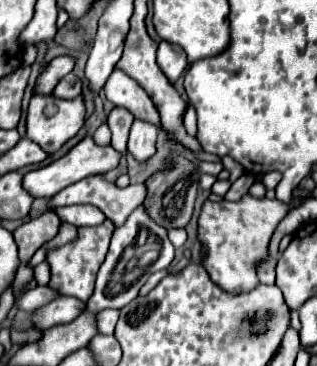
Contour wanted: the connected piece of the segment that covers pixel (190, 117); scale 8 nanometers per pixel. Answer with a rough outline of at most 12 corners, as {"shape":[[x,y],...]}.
{"shape":[[188,102],[184,127],[189,135],[197,133],[196,112]]}

